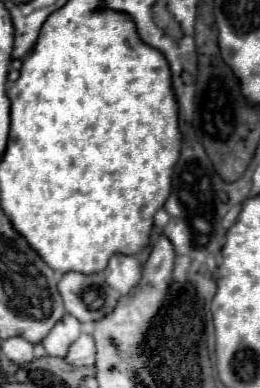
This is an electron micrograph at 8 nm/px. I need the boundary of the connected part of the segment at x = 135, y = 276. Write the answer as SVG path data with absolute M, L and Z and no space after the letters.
M116 253L114 257L110 257L108 267L104 269L106 283L120 295L126 295L140 281L140 275L142 275L142 267L132 255Z

